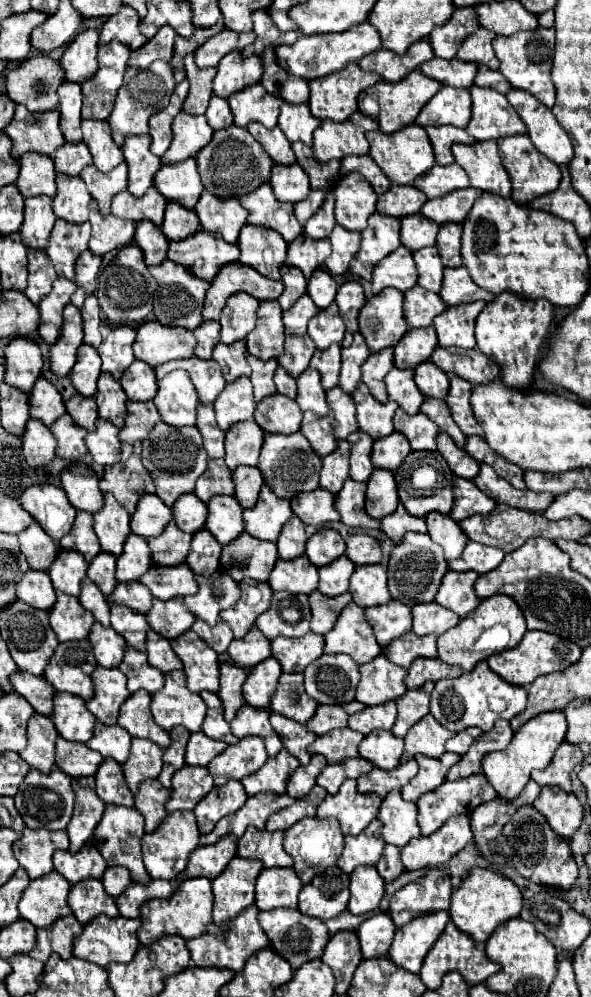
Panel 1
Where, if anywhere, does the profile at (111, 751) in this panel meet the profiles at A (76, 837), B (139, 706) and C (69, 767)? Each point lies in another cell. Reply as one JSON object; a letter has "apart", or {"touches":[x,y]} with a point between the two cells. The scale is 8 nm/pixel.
{"A":"apart","B":{"touches":[124,730]},"C":{"touches":[95,751]}}

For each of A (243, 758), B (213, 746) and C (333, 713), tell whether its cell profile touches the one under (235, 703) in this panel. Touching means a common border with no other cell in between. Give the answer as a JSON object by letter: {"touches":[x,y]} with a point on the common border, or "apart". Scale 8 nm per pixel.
{"A":"apart","B":"apart","C":"apart"}

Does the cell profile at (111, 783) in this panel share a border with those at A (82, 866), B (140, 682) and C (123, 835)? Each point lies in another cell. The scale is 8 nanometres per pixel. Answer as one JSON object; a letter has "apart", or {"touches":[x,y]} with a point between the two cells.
{"A":"apart","B":"apart","C":{"touches":[120,805]}}

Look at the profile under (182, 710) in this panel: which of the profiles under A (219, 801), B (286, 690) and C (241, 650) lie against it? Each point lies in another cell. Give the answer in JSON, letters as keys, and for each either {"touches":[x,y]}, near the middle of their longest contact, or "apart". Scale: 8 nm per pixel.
{"A":"apart","B":"apart","C":"apart"}

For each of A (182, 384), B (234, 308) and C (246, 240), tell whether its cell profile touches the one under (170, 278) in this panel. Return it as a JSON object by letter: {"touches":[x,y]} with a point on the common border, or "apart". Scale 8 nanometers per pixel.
{"A":"apart","B":"apart","C":"apart"}

